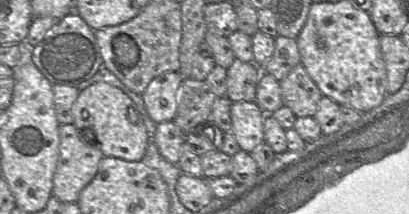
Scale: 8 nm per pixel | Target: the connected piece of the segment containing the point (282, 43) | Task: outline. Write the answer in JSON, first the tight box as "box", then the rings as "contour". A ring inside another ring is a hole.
{"box":[258,35,301,81],"contour":[[[278,35],[275,37],[275,49],[264,66],[258,66],[264,73],[271,74],[281,81],[289,71],[301,63],[301,55],[296,39]]]}

